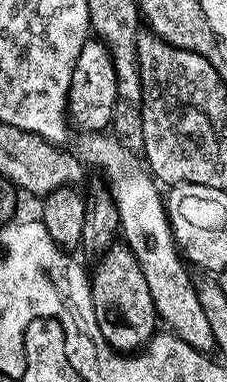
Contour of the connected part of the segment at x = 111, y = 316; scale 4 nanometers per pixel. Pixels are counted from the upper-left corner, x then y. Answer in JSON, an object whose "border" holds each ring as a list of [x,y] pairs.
{"border":[[[115,241],[113,246],[104,252],[104,256],[97,259],[95,270],[92,270],[90,280],[90,291],[92,292],[92,304],[96,308],[96,320],[100,324],[100,332],[104,332],[104,340],[111,348],[119,352],[137,352],[154,337],[156,327],[160,319],[154,301],[152,292],[148,292],[148,280],[144,280],[144,272],[136,260],[136,256],[130,251],[130,247],[125,241]]]}

